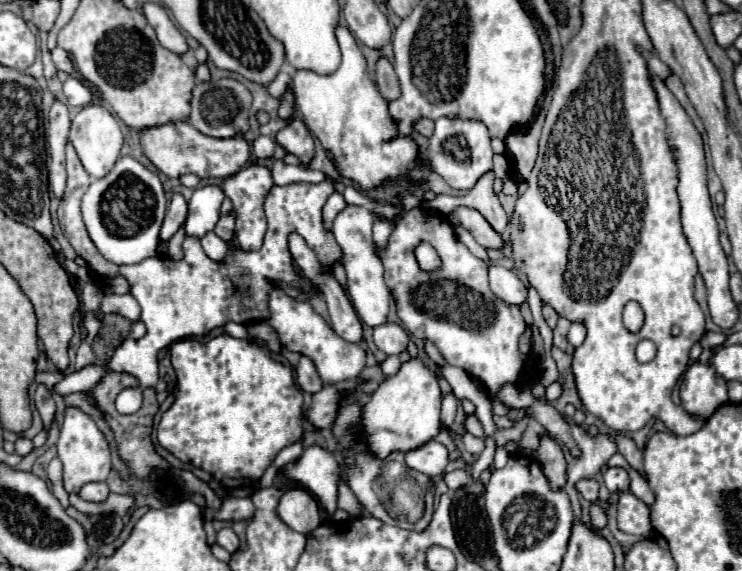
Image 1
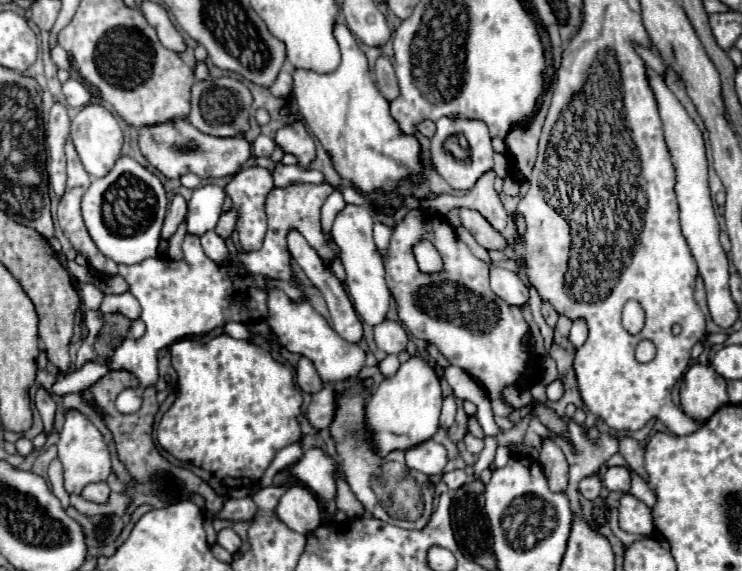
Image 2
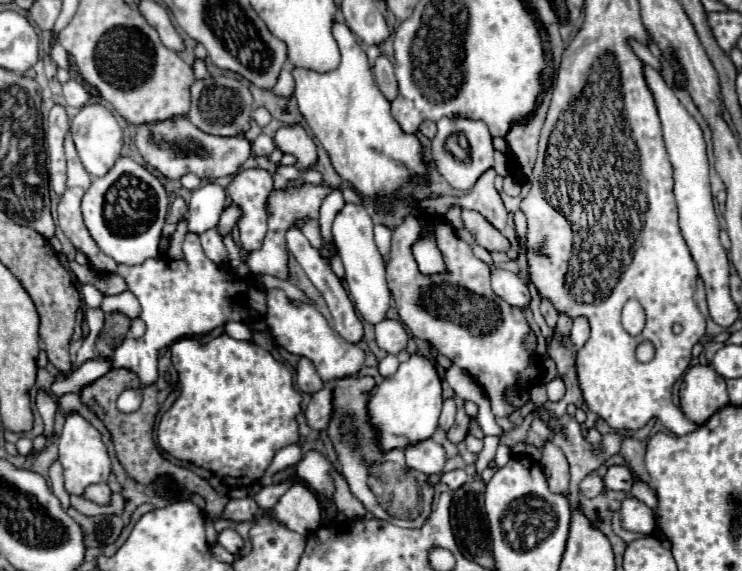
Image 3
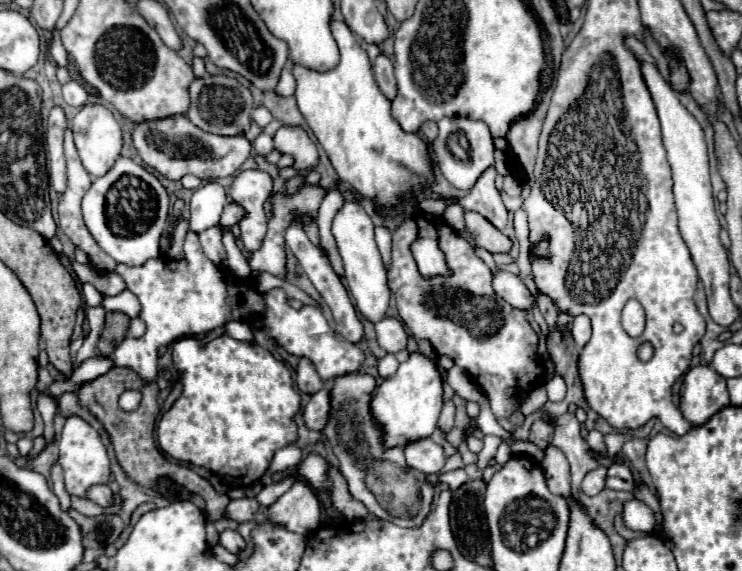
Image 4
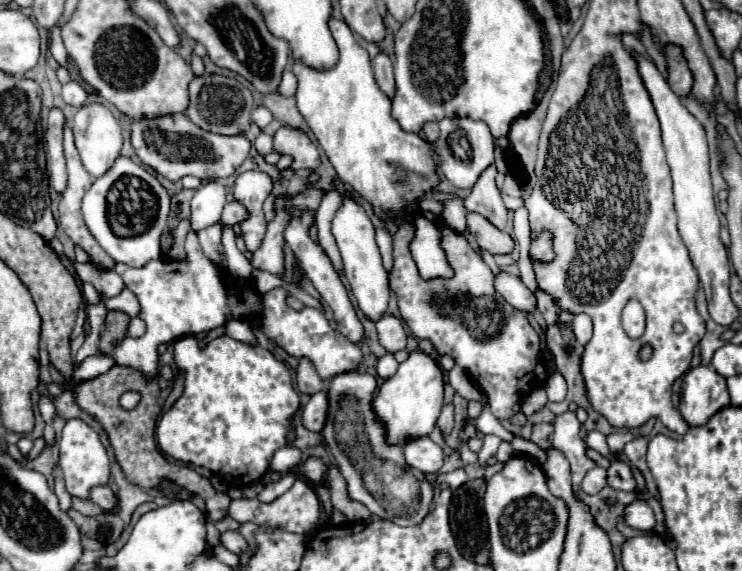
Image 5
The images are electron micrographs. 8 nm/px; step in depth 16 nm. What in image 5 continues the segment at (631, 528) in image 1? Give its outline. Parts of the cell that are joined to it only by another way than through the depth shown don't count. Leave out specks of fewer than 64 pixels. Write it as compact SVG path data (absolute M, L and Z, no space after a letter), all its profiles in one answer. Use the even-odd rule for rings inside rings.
M636 500L634 504L628 506L628 510L626 510L626 522L632 528L638 528L642 532L652 532L654 526L656 526L656 518L654 518L652 508L646 502L642 502L642 500Z

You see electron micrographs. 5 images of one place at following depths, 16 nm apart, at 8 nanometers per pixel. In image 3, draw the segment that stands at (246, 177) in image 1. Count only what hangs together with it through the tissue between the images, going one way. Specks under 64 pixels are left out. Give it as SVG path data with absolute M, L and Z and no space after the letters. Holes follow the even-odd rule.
M260 168L242 170L228 186L232 202L242 208L238 228L240 228L240 242L246 252L258 250L264 240L266 234L264 202L268 200L270 192L272 192L272 176Z

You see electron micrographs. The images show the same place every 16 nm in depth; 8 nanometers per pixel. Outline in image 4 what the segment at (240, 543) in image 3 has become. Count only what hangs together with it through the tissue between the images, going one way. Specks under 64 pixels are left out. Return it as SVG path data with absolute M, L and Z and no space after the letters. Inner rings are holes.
M224 530L220 534L220 544L226 550L230 550L232 554L240 554L242 550L246 550L246 542L244 542L244 538L236 530Z

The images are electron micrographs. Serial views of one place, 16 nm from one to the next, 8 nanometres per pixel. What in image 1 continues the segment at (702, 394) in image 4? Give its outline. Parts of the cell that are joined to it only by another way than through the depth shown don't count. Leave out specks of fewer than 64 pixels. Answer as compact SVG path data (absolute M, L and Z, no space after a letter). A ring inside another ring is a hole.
M692 364L680 386L682 408L696 418L710 418L722 404L726 404L726 380L708 364Z

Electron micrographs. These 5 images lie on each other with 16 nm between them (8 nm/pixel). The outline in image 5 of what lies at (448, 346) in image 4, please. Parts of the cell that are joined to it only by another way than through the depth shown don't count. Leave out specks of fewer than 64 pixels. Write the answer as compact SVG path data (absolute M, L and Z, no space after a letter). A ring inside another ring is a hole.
M406 222L394 234L394 268L390 272L390 288L398 296L398 308L402 318L406 320L410 332L418 338L428 338L440 354L452 356L458 366L462 366L470 378L478 384L478 388L488 398L490 410L496 418L508 420L520 412L522 398L530 394L534 388L542 388L548 380L548 368L540 356L540 336L534 332L524 312L512 308L494 288L496 276L486 266L486 262L470 248L470 244L450 228L444 228L444 250L448 252L448 260L454 268L454 278L450 280L422 280L414 260L408 252L408 244L412 240L412 226Z

